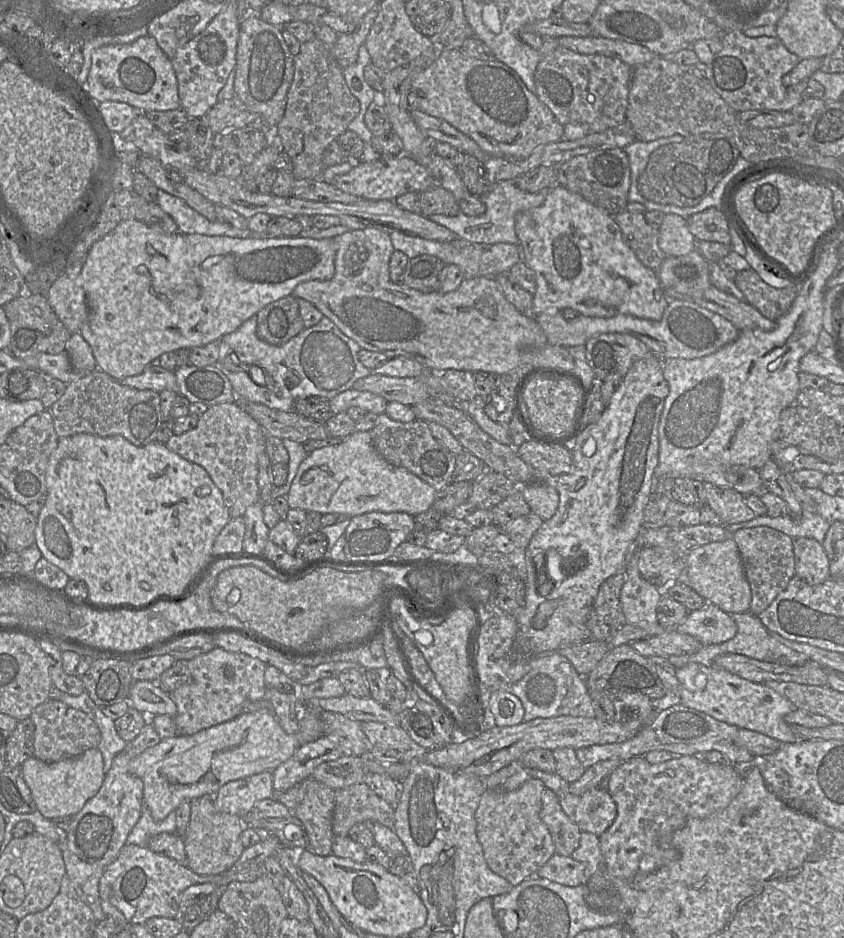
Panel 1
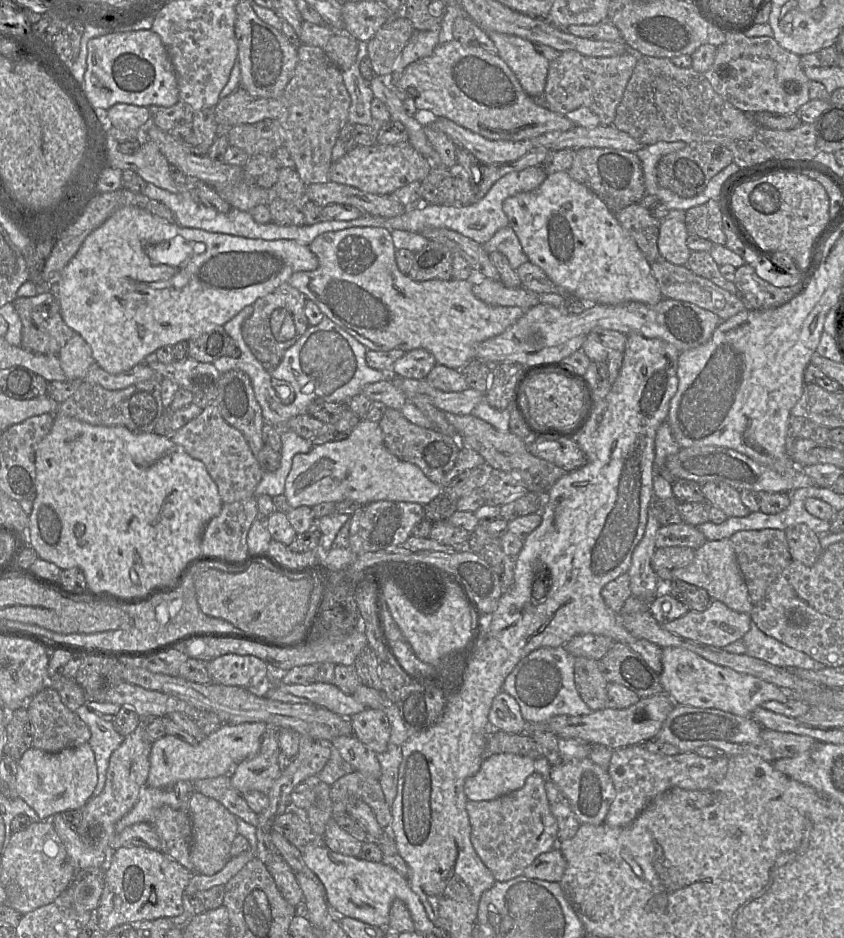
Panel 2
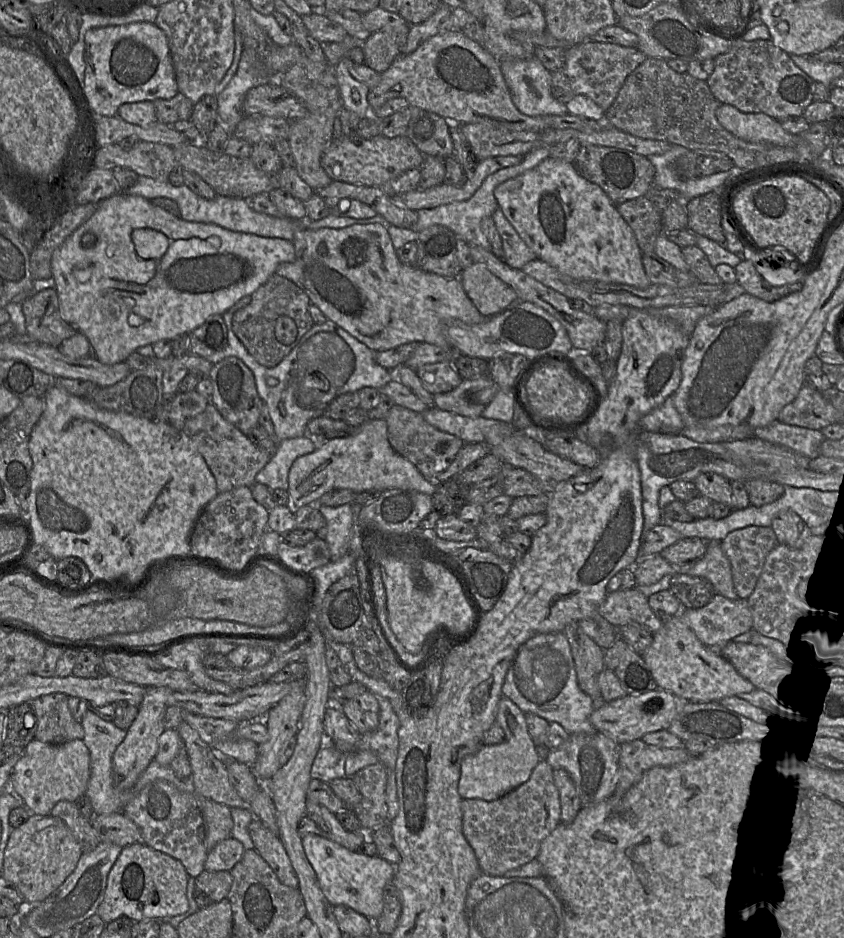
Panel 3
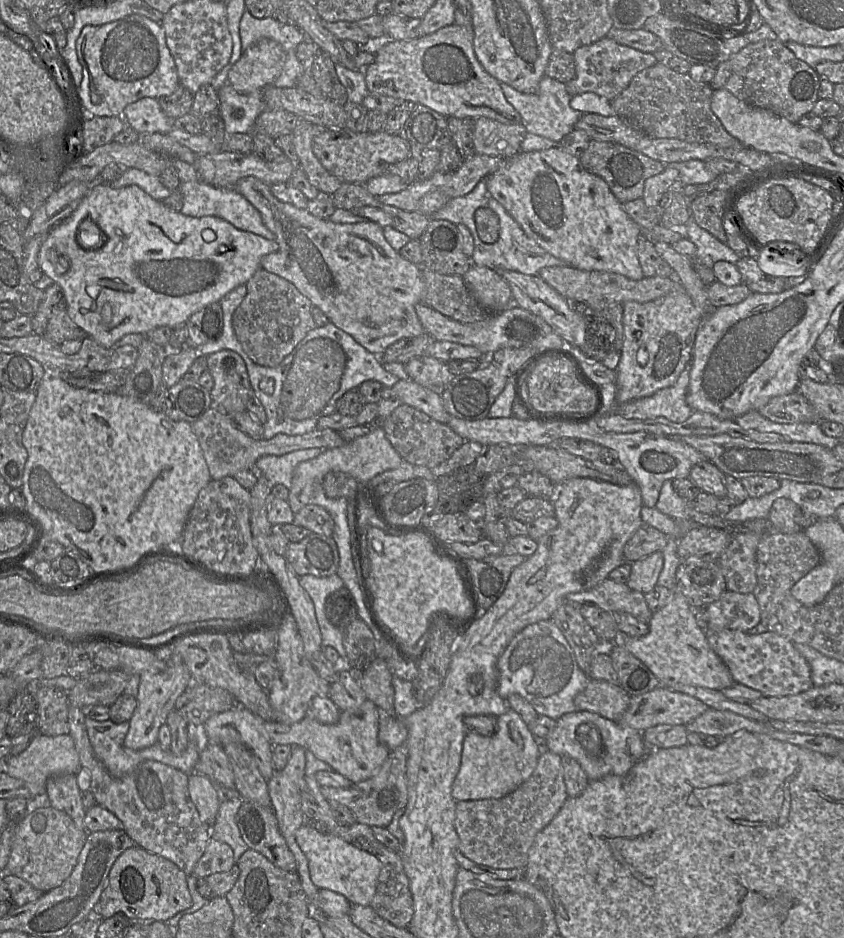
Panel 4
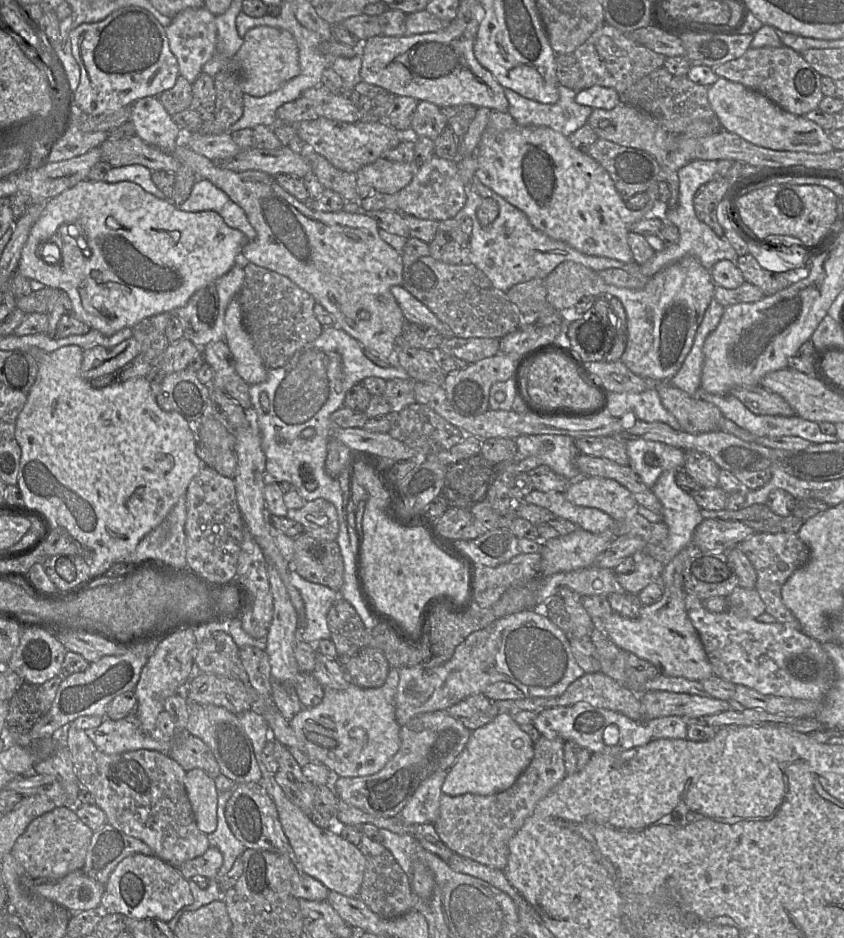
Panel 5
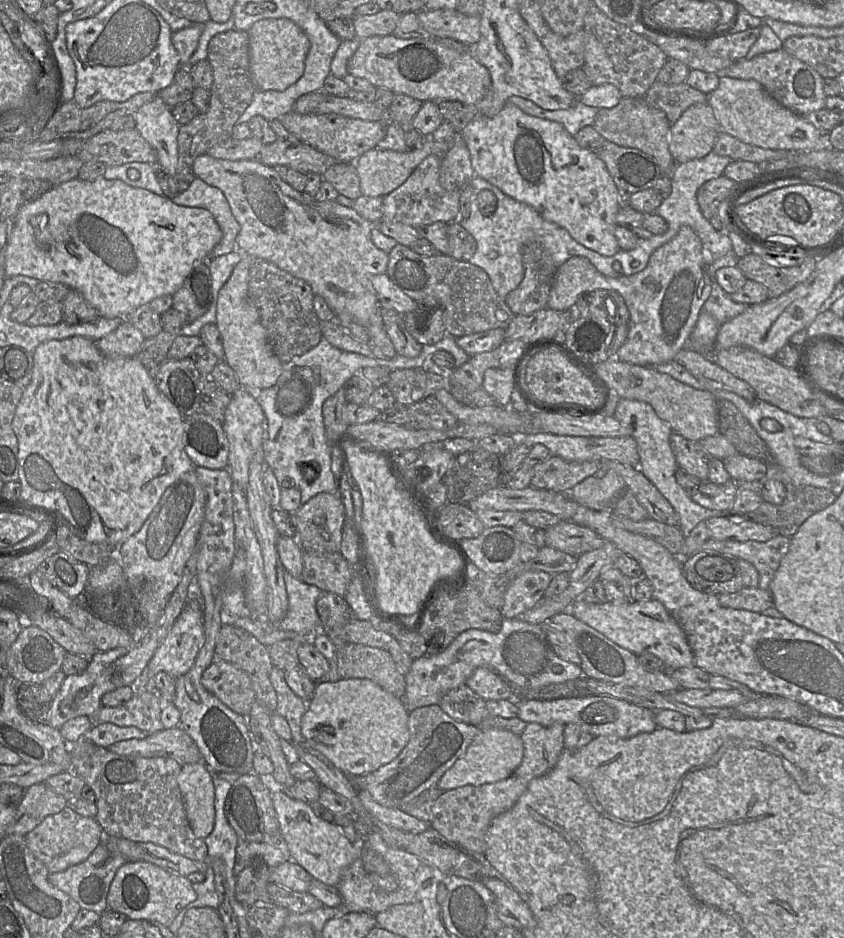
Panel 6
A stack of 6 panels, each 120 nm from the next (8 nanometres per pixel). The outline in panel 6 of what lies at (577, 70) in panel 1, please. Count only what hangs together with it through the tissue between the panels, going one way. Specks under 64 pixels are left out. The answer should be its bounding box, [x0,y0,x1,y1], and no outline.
[583,3,667,97]

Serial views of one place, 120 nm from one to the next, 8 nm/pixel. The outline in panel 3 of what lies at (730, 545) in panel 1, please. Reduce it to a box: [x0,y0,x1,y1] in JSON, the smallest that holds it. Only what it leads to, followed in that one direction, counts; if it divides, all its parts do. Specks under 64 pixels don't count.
[673,541,738,599]

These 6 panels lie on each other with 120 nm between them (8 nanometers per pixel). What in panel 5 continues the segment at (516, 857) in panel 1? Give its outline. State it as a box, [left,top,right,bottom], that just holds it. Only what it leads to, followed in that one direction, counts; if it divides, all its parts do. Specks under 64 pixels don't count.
[433,735,566,871]

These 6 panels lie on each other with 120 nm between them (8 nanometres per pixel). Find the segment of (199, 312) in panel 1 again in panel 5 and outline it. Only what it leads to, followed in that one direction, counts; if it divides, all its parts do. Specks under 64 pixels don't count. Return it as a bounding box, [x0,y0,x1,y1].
[17,179,248,336]

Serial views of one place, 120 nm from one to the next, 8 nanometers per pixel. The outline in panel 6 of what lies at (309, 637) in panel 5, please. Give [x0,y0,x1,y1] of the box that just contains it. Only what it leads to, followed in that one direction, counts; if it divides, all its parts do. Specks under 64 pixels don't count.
[277,570,322,636]

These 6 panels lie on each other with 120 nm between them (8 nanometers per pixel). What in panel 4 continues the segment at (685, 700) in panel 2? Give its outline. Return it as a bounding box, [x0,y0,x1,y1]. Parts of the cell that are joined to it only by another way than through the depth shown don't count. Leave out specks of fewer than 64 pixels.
[620,588,736,691]

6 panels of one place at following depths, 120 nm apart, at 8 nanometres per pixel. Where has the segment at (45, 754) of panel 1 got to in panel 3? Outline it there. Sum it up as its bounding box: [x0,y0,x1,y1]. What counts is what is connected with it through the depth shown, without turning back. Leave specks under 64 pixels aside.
[29,693,84,744]

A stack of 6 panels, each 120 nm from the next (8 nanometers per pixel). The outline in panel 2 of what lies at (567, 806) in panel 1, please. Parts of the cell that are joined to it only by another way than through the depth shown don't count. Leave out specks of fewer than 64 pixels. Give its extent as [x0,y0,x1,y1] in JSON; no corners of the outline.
[550,758,615,825]

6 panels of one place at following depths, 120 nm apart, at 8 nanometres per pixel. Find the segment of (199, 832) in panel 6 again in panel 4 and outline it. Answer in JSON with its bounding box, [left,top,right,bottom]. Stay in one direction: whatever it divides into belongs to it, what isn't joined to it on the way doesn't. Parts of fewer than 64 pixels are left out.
[188,773,220,827]

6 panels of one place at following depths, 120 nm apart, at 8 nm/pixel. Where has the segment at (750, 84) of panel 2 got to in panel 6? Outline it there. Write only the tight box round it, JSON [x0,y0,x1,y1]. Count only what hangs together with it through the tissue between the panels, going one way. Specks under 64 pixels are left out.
[716,49,827,116]

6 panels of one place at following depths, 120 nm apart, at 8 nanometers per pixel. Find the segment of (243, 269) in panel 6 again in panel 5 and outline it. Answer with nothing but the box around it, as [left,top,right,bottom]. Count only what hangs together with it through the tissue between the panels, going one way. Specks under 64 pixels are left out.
[225,297,268,385]

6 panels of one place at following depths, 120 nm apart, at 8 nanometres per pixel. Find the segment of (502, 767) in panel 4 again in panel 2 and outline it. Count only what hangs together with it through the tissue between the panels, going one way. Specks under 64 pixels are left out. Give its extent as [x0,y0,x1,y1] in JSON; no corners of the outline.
[464,691,535,800]

